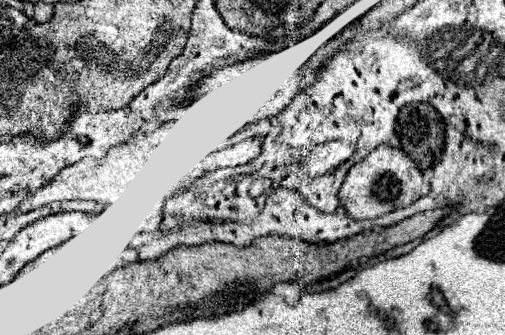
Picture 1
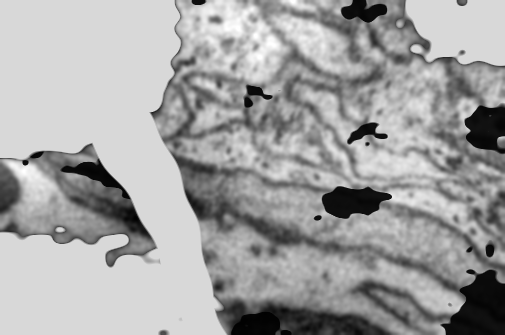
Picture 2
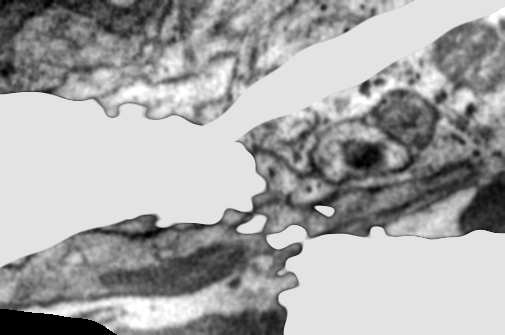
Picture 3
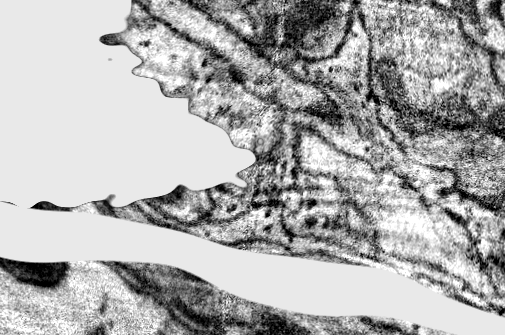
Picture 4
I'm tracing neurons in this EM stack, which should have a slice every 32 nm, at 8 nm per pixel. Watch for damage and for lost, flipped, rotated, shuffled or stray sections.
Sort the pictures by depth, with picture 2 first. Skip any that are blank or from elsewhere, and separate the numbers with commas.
2, 1, 4, 3

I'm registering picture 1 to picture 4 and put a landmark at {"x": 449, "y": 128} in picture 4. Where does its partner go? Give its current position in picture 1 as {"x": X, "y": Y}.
{"x": 96, "y": 66}

